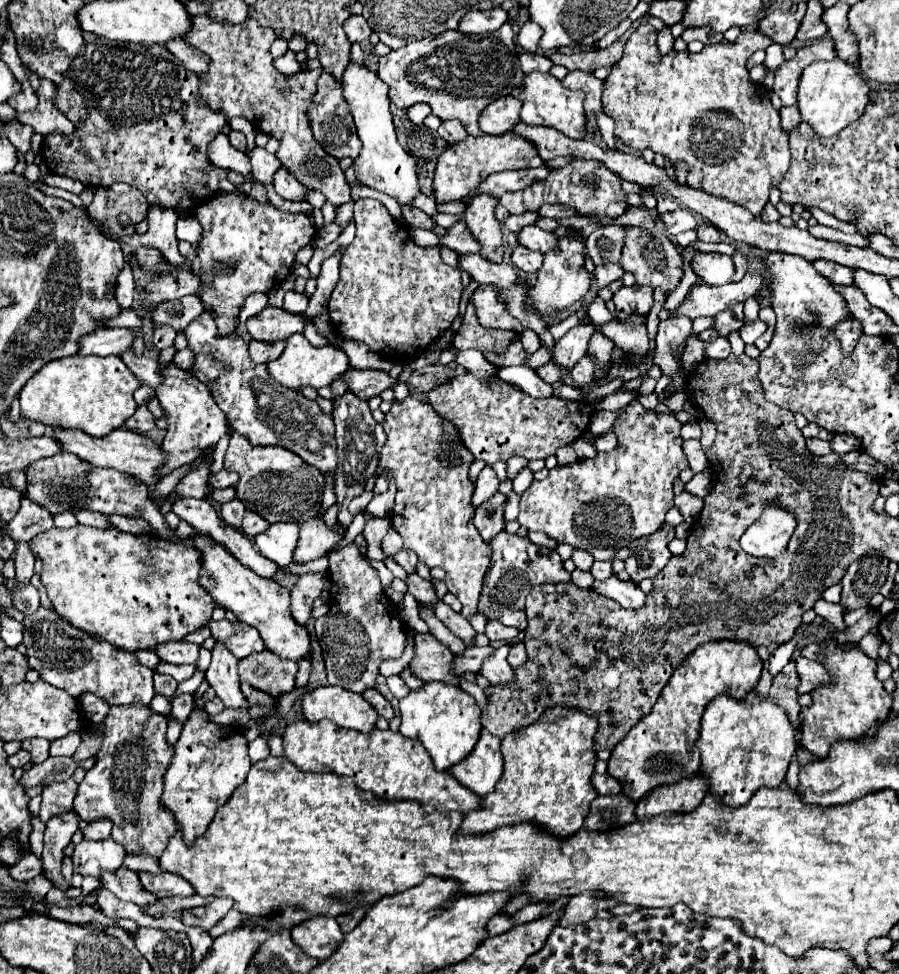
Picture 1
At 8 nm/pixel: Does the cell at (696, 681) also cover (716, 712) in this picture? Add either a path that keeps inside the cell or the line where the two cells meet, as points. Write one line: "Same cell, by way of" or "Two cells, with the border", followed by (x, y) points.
Two cells, with the border (701, 765), (701, 754), (699, 753), (696, 740), (699, 736), (701, 719), (708, 704), (711, 704), (718, 696), (725, 695), (743, 700), (756, 687)

